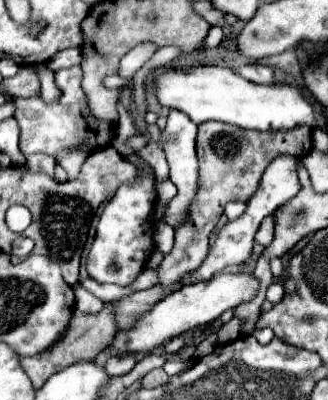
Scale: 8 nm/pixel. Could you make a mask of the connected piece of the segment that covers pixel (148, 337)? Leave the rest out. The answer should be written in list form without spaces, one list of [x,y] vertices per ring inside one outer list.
[[[236,273],[236,275],[214,275],[208,281],[196,283],[196,285],[186,285],[180,287],[178,291],[172,291],[170,295],[166,295],[162,301],[158,301],[154,305],[154,309],[142,313],[130,329],[118,329],[118,333],[114,333],[110,345],[106,347],[106,351],[114,351],[114,355],[124,355],[124,353],[150,353],[160,345],[166,345],[170,339],[180,337],[182,333],[208,325],[214,319],[218,319],[226,309],[236,307],[248,299],[254,297],[258,289],[258,281],[254,279],[254,275],[246,275],[246,273]]]

